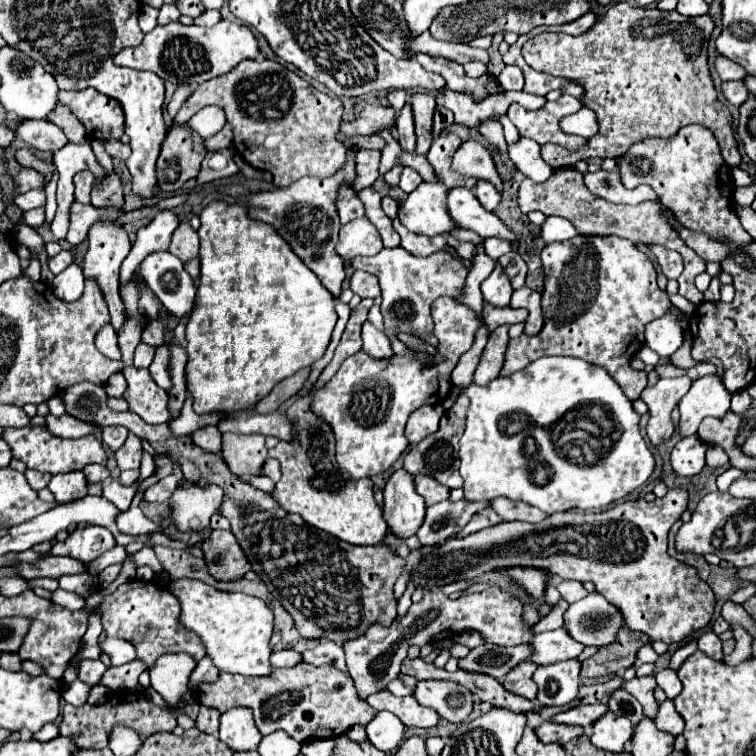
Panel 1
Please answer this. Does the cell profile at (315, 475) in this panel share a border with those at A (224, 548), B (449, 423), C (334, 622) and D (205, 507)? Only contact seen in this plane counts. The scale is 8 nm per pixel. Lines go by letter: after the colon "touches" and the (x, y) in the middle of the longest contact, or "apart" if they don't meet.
A: apart
B: apart
C: touches (320, 528)
D: apart

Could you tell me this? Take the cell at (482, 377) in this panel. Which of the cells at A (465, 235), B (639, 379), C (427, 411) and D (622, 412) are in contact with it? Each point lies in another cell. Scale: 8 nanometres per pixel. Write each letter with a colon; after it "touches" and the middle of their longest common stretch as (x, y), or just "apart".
A: apart
B: touches (504, 357)
C: apart
D: touches (487, 383)

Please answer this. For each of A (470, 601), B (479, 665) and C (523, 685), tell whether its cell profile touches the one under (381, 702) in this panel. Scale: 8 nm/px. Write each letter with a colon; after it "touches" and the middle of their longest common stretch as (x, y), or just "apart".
A: touches (375, 693)
B: apart
C: apart

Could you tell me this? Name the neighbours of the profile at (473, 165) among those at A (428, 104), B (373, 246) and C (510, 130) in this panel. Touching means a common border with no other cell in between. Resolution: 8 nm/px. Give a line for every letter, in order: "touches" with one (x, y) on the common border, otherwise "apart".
A: apart
B: apart
C: apart

